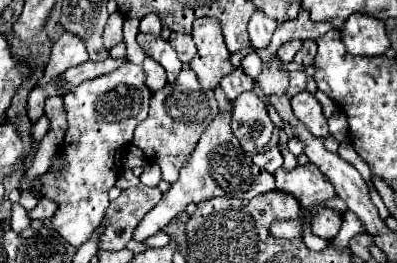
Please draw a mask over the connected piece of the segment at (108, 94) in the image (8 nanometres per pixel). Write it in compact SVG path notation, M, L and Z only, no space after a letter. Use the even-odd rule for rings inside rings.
M127 63L127 67L97 79L83 81L75 91L71 89L63 95L69 127L61 153L67 167L59 175L45 173L41 177L41 193L59 203L51 221L59 235L71 245L83 245L91 231L103 221L109 207L107 191L115 185L121 169L121 163L117 163L119 151L131 143L135 127L147 117L149 99L151 91L145 85L145 71L135 63Z

